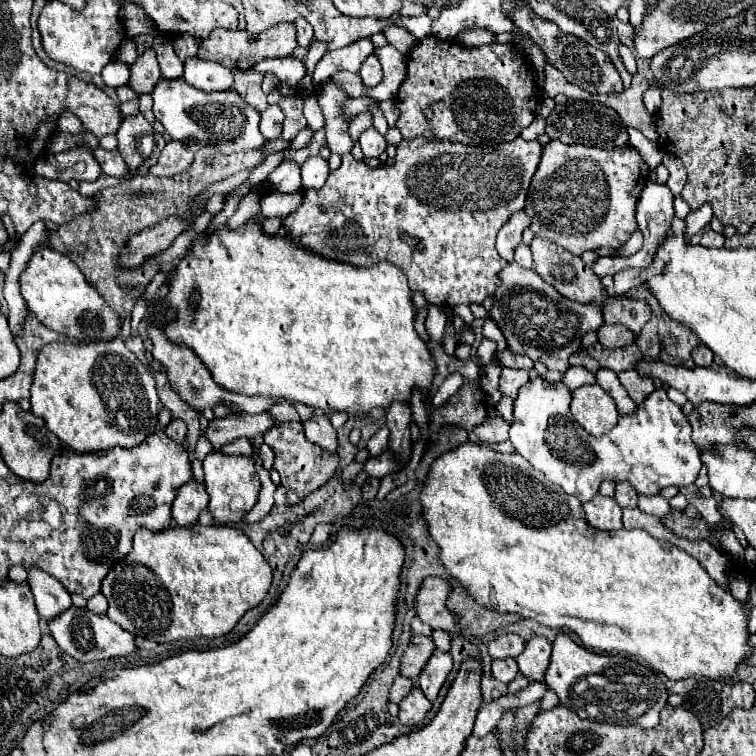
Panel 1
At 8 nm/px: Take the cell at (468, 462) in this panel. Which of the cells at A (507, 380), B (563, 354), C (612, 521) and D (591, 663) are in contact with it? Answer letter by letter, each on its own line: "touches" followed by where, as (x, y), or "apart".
A: apart
B: apart
C: touches (595, 527)
D: touches (615, 654)

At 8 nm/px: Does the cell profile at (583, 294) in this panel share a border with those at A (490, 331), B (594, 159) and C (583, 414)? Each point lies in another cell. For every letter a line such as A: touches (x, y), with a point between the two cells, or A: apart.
A: apart
B: touches (558, 244)
C: apart

